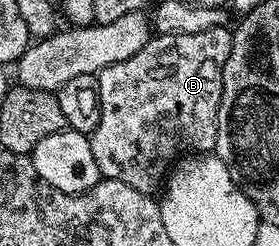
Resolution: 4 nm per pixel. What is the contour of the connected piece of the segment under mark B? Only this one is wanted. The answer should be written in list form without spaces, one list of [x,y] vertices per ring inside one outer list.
[[[228,25],[216,26],[207,32],[191,32],[190,34],[157,34],[150,37],[149,43],[135,56],[130,56],[127,60],[119,60],[119,64],[111,64],[103,68],[97,75],[99,80],[99,100],[101,101],[101,111],[99,112],[99,128],[89,135],[91,152],[95,155],[95,164],[99,164],[99,172],[102,178],[111,180],[123,180],[123,184],[135,188],[144,194],[153,194],[162,189],[171,167],[182,156],[192,154],[207,154],[217,149],[217,113],[221,103],[221,93],[223,92],[223,68],[227,64],[227,56],[231,56],[231,44],[233,43],[233,30]]]

